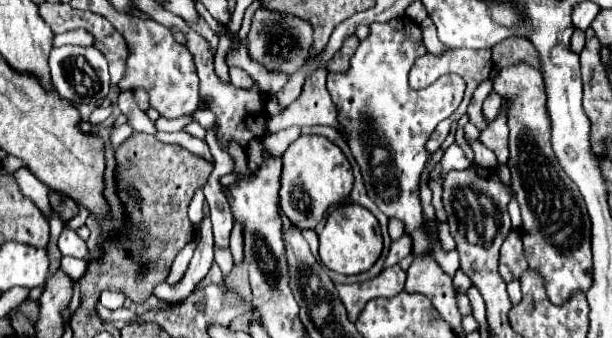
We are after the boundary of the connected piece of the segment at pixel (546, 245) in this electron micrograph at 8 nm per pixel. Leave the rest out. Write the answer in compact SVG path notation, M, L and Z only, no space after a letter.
M515 65L501 69L497 77L493 79L493 91L499 93L501 97L507 95L511 99L511 107L507 111L509 117L509 163L507 167L511 169L511 187L515 191L515 197L521 207L521 239L523 239L523 253L529 263L529 269L537 271L539 277L543 279L547 297L553 305L563 305L569 301L577 291L589 291L593 285L593 255L591 255L591 219L587 215L587 207L583 203L583 195L579 195L579 189L571 179L565 175L565 171L559 167L559 161L553 155L551 149L551 121L545 111L545 91L543 91L543 77L539 75L537 69L529 65Z

